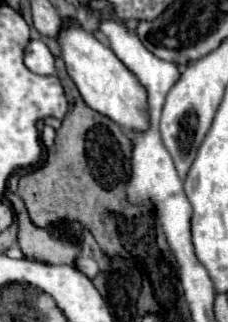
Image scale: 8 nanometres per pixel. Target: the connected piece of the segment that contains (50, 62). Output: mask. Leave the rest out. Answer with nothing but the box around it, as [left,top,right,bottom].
[25,41,55,75]

